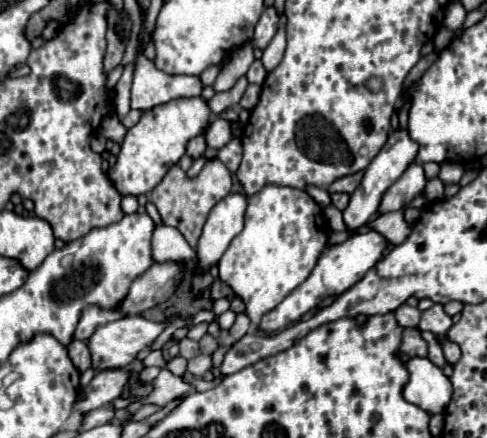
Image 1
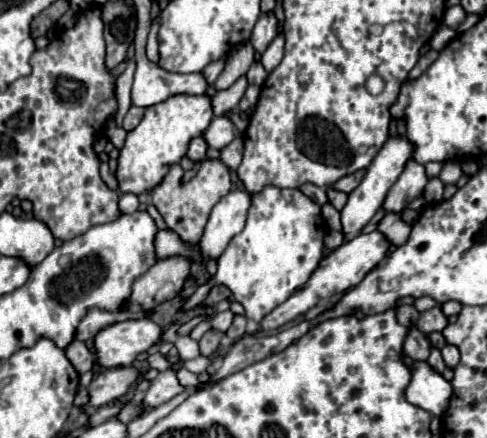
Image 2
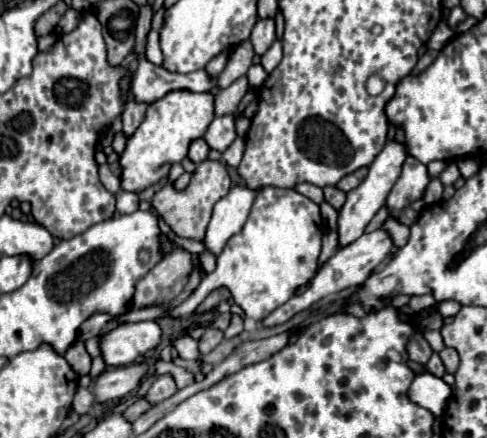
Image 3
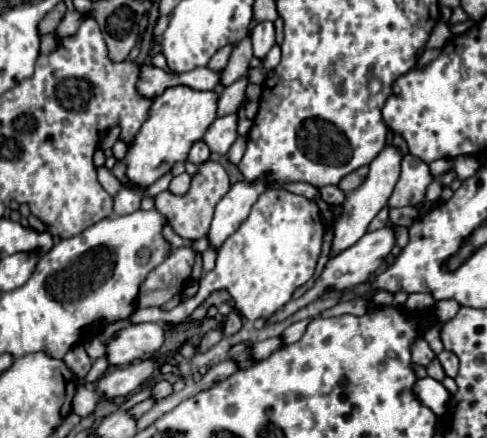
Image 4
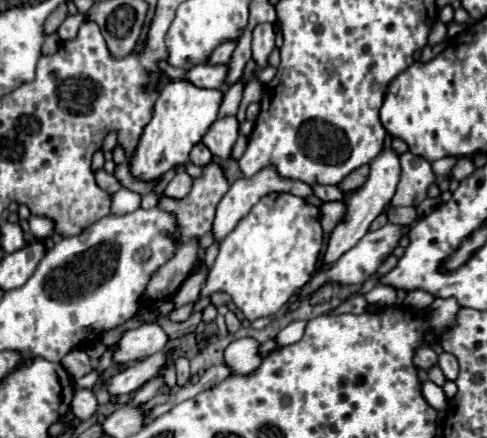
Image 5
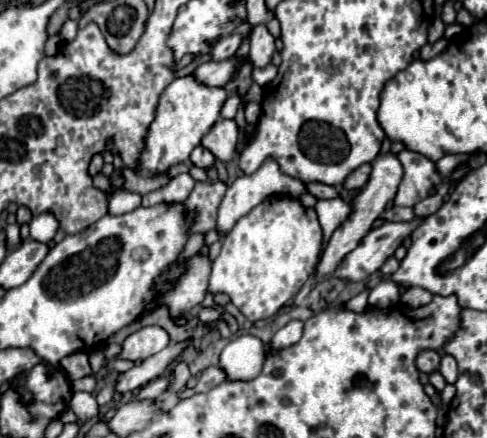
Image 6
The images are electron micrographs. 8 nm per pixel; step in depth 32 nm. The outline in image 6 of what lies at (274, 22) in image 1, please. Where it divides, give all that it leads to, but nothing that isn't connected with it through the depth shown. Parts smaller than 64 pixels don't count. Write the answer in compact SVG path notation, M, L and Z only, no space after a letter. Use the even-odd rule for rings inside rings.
M258 24L252 30L250 36L250 60L256 68L264 68L266 64L270 64L270 58L274 54L274 36L270 34L266 24Z

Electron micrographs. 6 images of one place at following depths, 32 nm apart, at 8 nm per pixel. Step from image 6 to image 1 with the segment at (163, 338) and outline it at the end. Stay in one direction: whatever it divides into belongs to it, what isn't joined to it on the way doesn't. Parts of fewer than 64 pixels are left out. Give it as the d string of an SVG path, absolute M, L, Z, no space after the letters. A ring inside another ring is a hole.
M124 316L116 322L110 322L106 326L100 326L96 328L96 332L92 334L92 338L88 340L88 348L90 348L90 356L92 356L92 368L96 372L100 370L108 370L108 368L124 368L128 366L136 354L150 346L158 334L169 325L169 321L166 322L150 322L142 316Z

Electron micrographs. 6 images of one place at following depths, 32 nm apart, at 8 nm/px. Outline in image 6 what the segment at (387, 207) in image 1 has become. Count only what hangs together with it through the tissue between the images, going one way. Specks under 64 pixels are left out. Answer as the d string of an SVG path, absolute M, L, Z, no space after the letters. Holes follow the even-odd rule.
M404 150L398 154L398 160L404 168L404 176L398 186L394 206L414 206L428 196L430 188L440 182L440 176L434 162L416 152Z

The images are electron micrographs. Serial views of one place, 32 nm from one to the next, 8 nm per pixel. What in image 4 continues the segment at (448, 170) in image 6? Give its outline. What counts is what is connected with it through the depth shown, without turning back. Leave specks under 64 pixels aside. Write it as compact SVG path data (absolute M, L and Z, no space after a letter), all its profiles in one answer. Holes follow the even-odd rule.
M434 160L434 162L430 162L428 166L430 166L430 174L432 174L434 178L440 178L444 172L450 170L452 160Z

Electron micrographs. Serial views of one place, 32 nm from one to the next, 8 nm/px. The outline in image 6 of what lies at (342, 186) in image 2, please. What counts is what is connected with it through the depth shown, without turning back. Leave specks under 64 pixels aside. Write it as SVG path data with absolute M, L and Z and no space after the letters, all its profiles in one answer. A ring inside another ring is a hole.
M362 164L356 172L352 172L346 180L344 180L344 188L346 190L358 190L358 188L362 188L366 182L368 182L368 176L370 176L370 164Z

